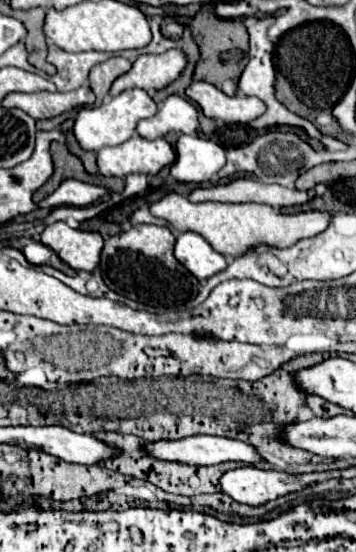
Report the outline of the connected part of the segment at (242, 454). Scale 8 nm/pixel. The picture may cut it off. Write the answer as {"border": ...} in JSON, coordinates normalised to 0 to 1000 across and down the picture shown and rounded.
{"border":[[[596,788],[410,803],[410,813],[427,828],[444,828],[455,835],[506,835],[528,842],[601,842],[618,835],[685,835],[719,842],[736,835],[736,824],[725,824],[702,806]]]}

